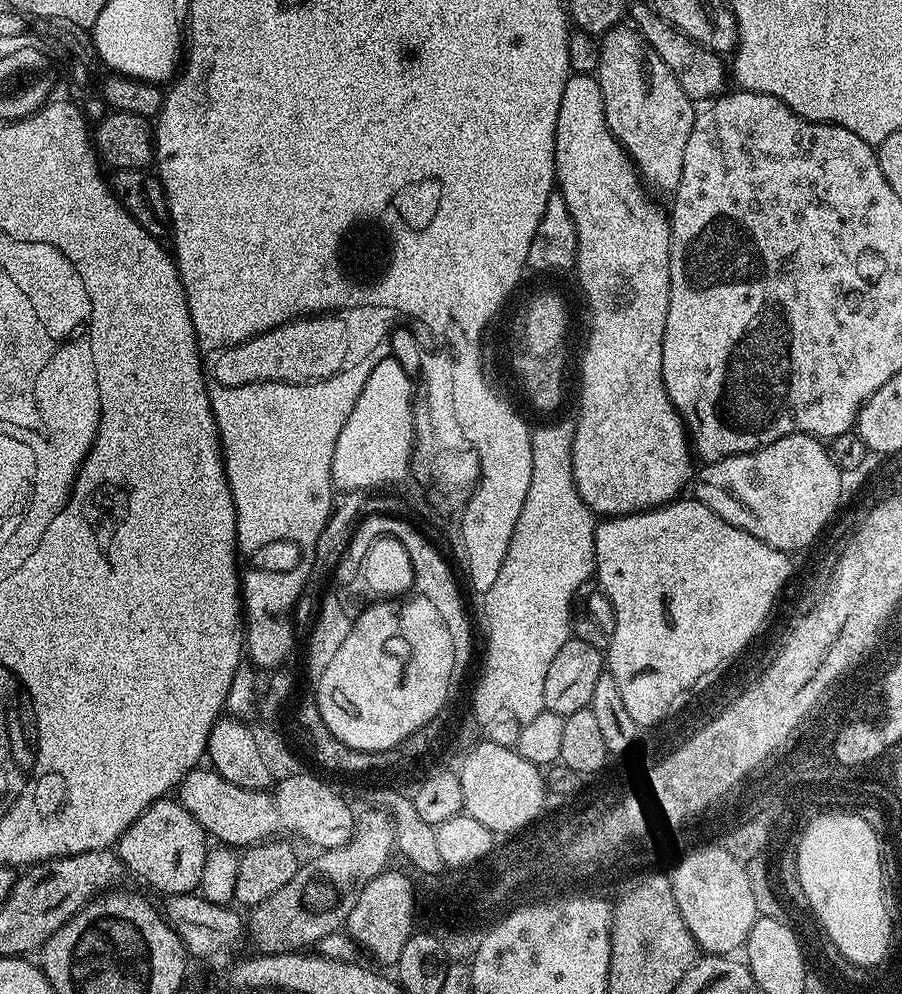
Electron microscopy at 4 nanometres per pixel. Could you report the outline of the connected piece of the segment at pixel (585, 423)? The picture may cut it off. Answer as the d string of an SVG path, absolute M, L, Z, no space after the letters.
M572 74L569 75L566 86L562 90L562 102L558 106L558 122L556 123L556 184L558 185L558 194L566 202L566 210L570 210L570 216L574 218L574 228L576 230L576 262L574 265L575 278L580 279L580 288L584 291L584 296L588 299L588 308L592 311L592 333L588 336L588 345L584 348L584 361L580 364L580 417L574 420L574 431L572 433L572 473L574 474L574 482L578 494L582 498L582 502L586 502L586 506L593 514L600 518L611 518L614 516L629 516L635 512L646 512L654 508L663 508L666 504L671 504L673 500L681 495L680 492L684 488L684 483L691 481L694 476L694 467L692 468L692 460L694 461L694 448L690 443L690 432L684 422L684 417L676 411L676 407L670 402L670 398L666 394L666 386L662 378L662 338L664 337L664 327L666 326L666 314L668 313L668 303L670 302L670 250L672 249L672 221L669 213L664 212L647 196L649 193L642 187L642 177L636 171L636 165L628 152L614 138L614 134L608 128L607 122L604 120L604 95L600 92L600 85L592 74Z

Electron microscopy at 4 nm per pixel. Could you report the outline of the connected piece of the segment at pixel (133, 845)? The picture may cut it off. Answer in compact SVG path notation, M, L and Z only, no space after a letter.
M165 798L155 800L147 810L144 811L128 827L114 845L114 851L124 863L125 869L132 872L140 880L145 880L156 892L164 892L165 897L195 893L202 882L202 870L206 870L206 858L210 851L210 840L204 831L204 827L186 810L179 799Z

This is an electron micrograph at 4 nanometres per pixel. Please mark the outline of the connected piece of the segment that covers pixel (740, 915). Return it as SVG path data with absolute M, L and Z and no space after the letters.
M705 851L688 857L677 873L674 898L701 953L724 958L732 954L728 952L739 948L741 951L747 945L750 930L758 919L758 897L749 892L744 872L724 852Z

